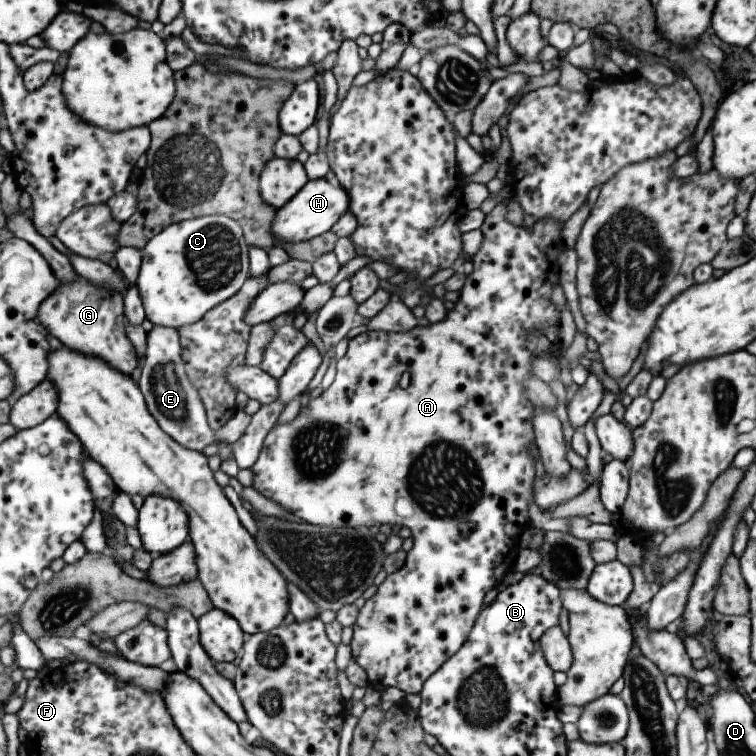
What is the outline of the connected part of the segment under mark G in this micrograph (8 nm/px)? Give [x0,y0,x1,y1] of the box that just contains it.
[36,277,138,376]

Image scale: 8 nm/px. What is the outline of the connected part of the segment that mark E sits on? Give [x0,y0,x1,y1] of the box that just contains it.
[138,325,252,452]

